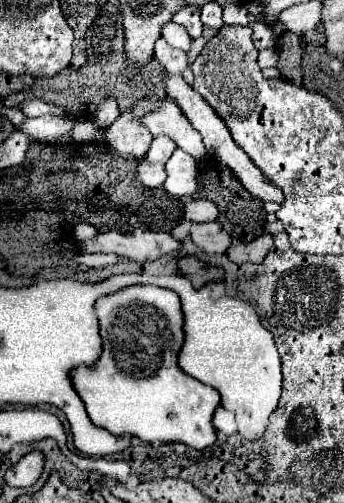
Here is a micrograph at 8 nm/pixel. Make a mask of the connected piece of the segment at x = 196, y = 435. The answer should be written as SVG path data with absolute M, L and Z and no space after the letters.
M132 285L100 297L96 315L100 319L100 335L104 343L102 357L94 367L78 367L72 371L74 389L82 397L92 423L112 435L140 437L144 443L184 443L194 449L210 447L216 441L212 417L220 405L220 393L186 375L178 365L178 353L184 343L184 313L176 293L162 287Z

